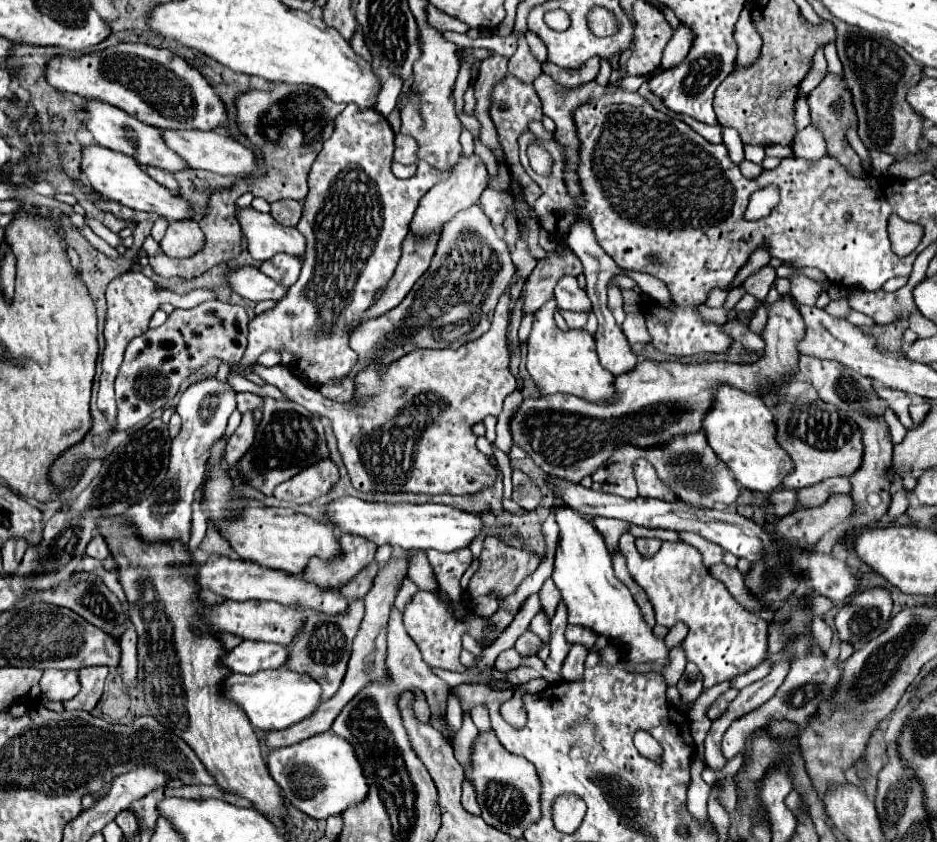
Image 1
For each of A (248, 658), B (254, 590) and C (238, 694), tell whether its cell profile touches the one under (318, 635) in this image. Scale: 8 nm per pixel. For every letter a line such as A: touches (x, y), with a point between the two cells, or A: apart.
A: touches (287, 655)
B: touches (336, 612)
C: touches (309, 676)

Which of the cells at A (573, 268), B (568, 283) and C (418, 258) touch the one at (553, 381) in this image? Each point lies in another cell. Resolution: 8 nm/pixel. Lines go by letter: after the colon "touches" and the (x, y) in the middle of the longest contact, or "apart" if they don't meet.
A: touches (543, 305)
B: touches (555, 302)
C: apart

